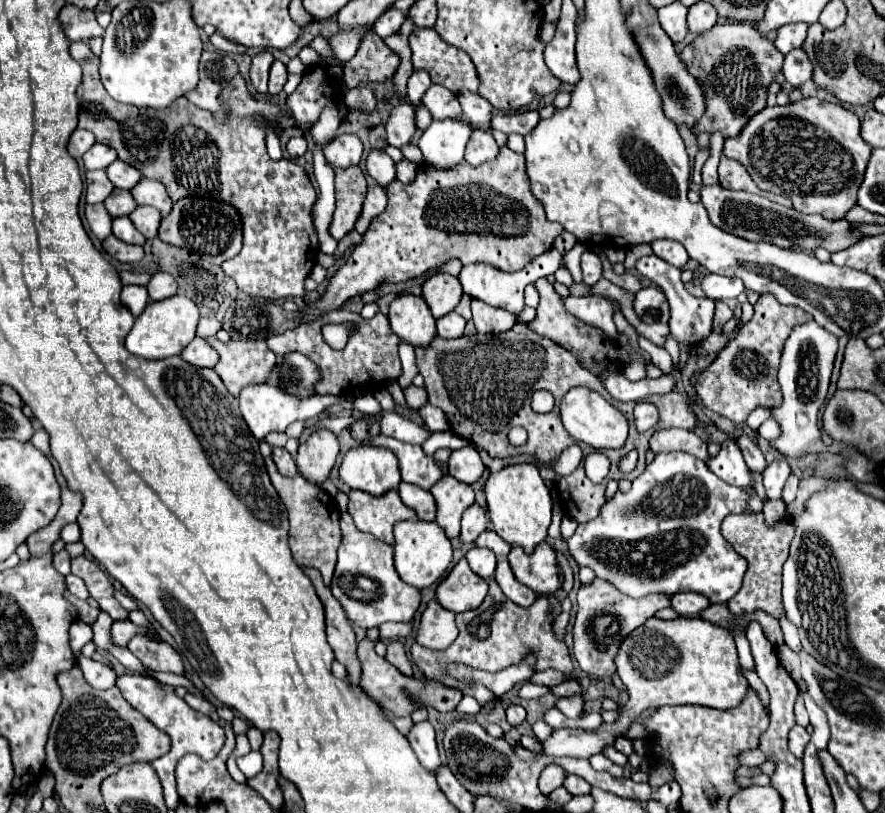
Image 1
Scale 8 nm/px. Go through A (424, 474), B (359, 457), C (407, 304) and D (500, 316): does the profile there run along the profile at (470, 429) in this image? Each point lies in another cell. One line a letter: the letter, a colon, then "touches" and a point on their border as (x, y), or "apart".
A: apart
B: apart
C: touches (427, 343)
D: touches (499, 333)

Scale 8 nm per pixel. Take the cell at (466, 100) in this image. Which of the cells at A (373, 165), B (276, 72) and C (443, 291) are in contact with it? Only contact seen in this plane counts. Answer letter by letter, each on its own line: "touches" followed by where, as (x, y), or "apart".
A: apart
B: apart
C: apart

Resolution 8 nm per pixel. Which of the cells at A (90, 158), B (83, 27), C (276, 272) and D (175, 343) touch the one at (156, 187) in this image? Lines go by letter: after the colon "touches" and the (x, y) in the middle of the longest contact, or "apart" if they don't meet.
A: apart
B: apart
C: touches (163, 186)
D: apart

